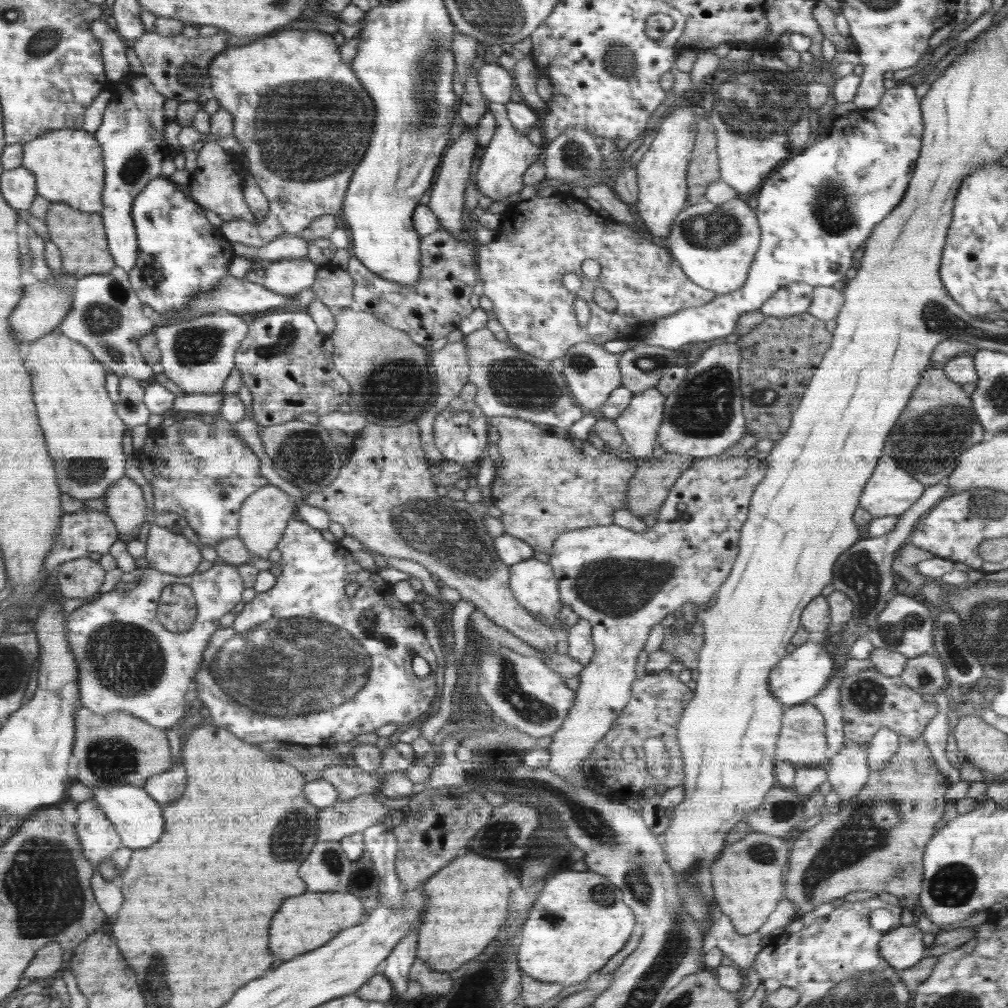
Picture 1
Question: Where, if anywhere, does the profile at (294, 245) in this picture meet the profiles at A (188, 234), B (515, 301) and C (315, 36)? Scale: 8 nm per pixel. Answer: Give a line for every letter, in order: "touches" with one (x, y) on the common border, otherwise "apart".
A: apart
B: apart
C: touches (276, 236)

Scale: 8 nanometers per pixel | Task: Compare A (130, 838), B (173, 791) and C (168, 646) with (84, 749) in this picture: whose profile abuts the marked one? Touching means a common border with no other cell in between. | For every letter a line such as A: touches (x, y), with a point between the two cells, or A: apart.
A: touches (116, 784)
B: touches (153, 775)
C: touches (126, 712)

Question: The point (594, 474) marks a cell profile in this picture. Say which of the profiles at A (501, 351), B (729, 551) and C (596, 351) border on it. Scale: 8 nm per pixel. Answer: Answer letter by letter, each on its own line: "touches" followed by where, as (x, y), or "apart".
A: touches (513, 417)
B: touches (573, 529)
C: apart

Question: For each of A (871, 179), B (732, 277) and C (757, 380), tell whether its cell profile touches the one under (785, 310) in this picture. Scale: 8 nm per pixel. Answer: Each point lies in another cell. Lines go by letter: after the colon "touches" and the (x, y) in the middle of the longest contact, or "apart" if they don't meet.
A: touches (783, 287)
B: apart
C: touches (786, 316)

